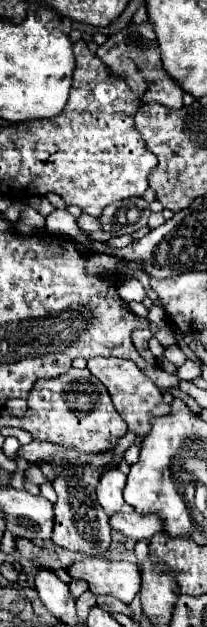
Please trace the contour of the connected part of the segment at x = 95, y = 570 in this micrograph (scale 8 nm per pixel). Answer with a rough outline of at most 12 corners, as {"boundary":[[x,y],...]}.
{"boundary":[[87,558],[69,566],[89,590],[129,604],[139,568],[127,560]]}

